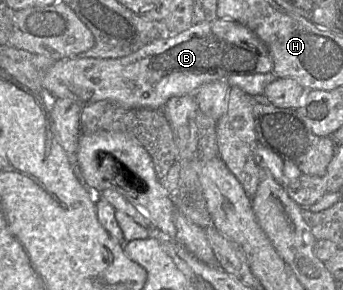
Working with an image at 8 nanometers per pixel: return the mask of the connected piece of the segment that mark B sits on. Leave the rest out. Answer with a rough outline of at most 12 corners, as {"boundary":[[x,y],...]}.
{"boundary":[[217,18],[121,58],[55,60],[43,87],[82,106],[161,110],[272,69]]}

